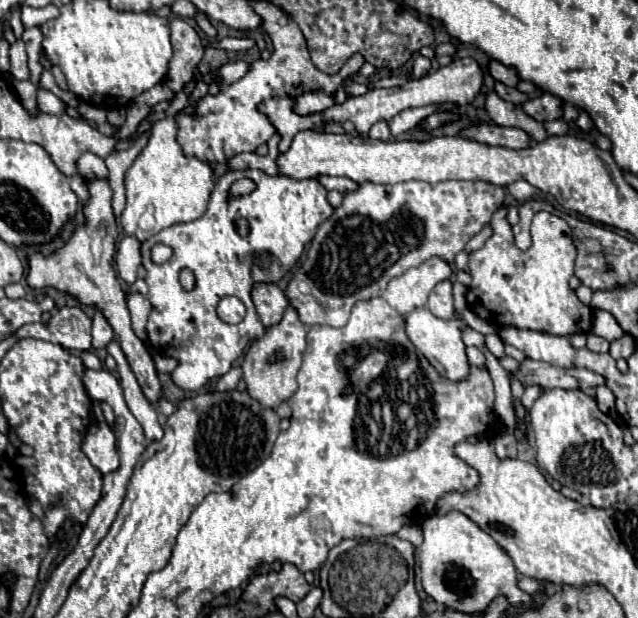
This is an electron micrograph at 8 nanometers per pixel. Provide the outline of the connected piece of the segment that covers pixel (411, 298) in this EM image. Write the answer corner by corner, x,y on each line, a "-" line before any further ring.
429,258
417,268
407,270
403,276
393,278
383,292
385,302
399,314
409,314
417,306
425,306
429,292
435,284
451,276
451,266
441,258

